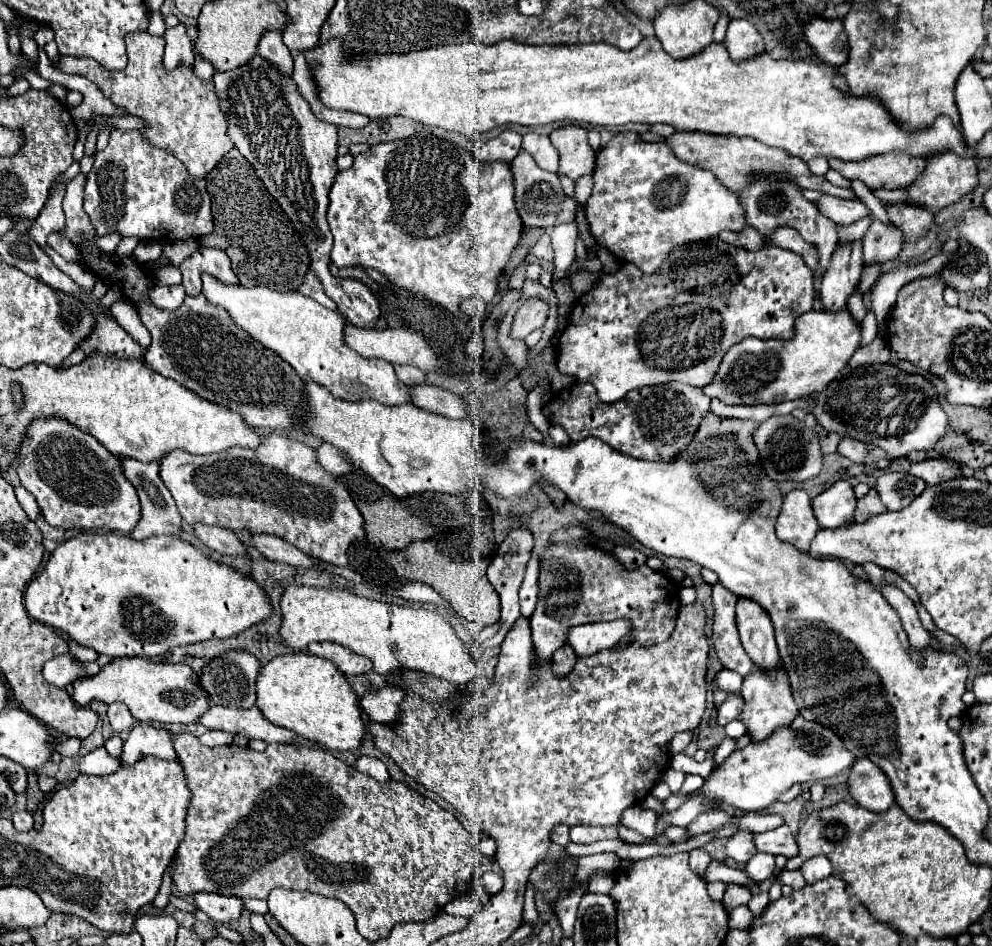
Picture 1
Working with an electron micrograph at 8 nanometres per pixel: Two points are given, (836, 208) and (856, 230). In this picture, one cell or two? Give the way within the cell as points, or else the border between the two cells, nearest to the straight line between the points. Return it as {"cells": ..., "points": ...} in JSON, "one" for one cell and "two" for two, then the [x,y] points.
{"cells":"two","points":[[838,226],[850,225],[855,221],[860,221],[863,217],[871,216]]}

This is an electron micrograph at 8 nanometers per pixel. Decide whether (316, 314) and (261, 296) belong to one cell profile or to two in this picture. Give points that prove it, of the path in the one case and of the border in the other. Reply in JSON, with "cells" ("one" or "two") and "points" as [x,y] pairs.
{"cells":"one","points":[[288,318]]}

